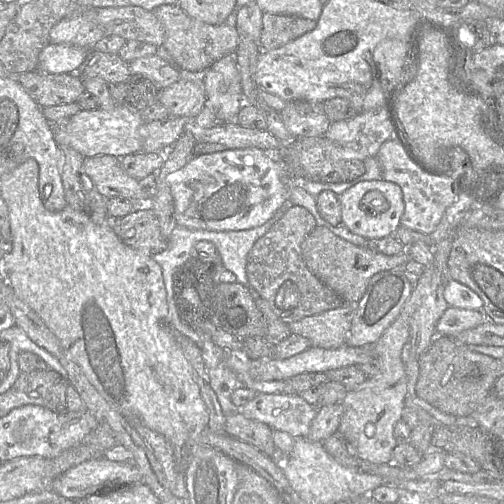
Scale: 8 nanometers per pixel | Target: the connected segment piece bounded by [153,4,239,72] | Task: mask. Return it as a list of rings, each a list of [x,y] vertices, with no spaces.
[[[160,5],[153,10],[155,16],[162,23],[165,30],[163,45],[171,55],[174,64],[191,72],[207,70],[222,57],[235,52],[239,43],[236,27],[226,22],[211,25],[189,16],[179,5]]]

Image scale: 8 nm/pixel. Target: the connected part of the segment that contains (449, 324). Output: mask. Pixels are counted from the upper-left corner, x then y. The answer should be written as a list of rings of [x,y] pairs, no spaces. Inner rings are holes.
[[[449,306],[437,322],[437,336],[454,338],[460,332],[475,328],[486,320],[483,308],[479,312]]]

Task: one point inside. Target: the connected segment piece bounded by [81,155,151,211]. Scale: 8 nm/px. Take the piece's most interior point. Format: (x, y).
(106, 172)

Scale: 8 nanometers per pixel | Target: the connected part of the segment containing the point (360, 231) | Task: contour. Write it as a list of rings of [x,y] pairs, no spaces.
[[[384,179],[361,181],[339,195],[342,224],[352,233],[366,239],[379,239],[393,234],[401,225],[405,210],[403,193],[400,186]]]

